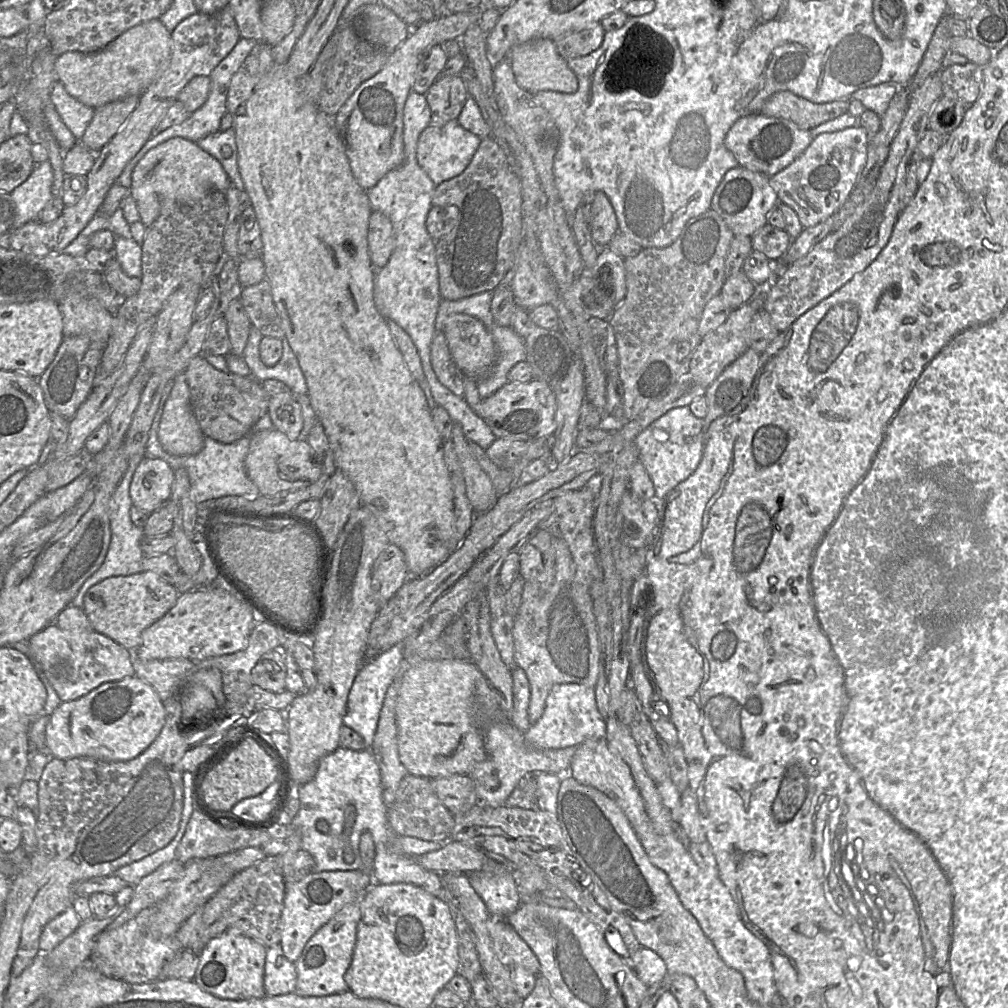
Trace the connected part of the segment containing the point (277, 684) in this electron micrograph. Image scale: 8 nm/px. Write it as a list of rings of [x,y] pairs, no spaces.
[[[273,649],[262,655],[251,672],[253,685],[274,693],[285,690],[285,678],[285,655],[281,649]]]

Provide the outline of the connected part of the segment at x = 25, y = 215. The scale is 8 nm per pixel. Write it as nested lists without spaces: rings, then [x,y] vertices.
[[[47,160],[35,166],[27,180],[10,193],[16,204],[16,217],[12,229],[38,220],[43,208],[53,200],[52,182],[53,170]]]

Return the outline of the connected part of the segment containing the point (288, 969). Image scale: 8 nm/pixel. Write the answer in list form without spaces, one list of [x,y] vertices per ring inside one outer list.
[[[280,943],[268,947],[264,966],[266,996],[295,993],[296,983],[296,966],[284,956]]]

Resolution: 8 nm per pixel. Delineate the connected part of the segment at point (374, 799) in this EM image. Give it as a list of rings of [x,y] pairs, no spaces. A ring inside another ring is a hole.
[[[339,746],[335,751],[323,757],[314,778],[302,785],[293,786],[300,800],[300,808],[289,822],[293,830],[301,833],[301,847],[315,860],[315,873],[323,871],[361,870],[359,852],[360,838],[364,832],[372,835],[375,845],[375,857],[372,876],[380,884],[407,883],[422,887],[429,872],[417,861],[416,857],[441,849],[444,842],[425,841],[415,837],[396,834],[387,819],[388,806],[383,802],[382,784],[379,766],[369,749],[354,751]],[[355,806],[356,818],[350,834],[345,835],[345,809]],[[345,842],[349,842],[354,860],[346,863],[343,859]],[[329,850],[335,851],[335,857],[329,857]]]

